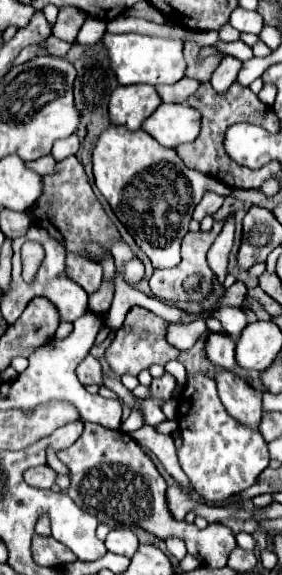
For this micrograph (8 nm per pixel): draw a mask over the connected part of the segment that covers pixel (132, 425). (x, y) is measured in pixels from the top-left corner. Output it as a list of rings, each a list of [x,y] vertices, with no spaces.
[[[135,411],[135,413],[131,413],[123,423],[121,423],[121,431],[125,431],[125,433],[133,433],[133,431],[137,431],[139,427],[143,427],[143,419],[141,419],[141,415]]]

